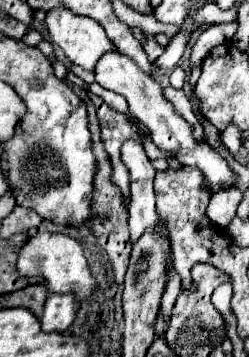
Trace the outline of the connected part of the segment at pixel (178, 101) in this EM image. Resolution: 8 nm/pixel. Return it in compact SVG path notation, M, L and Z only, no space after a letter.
M172 86L164 88L164 98L166 98L168 102L172 102L172 104L174 104L174 110L180 112L180 116L184 116L184 120L188 120L188 124L192 125L193 137L195 140L204 140L205 136L203 128L200 125L200 122L198 122L198 118L194 116L194 110L192 110L192 104L190 104L190 98L188 98L184 92L174 90Z

